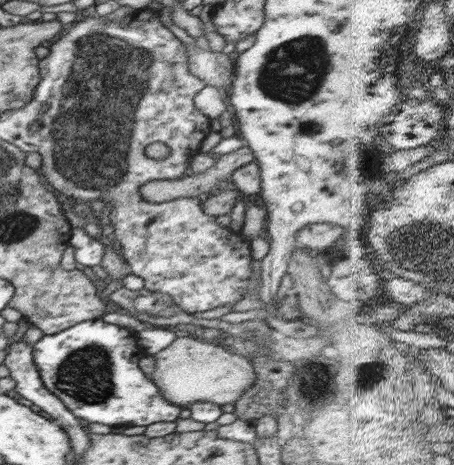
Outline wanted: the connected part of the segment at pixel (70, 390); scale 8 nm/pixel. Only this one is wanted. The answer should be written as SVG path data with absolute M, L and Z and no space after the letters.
M102 319L82 321L59 333L45 334L33 348L33 357L38 367L43 385L56 395L69 411L88 423L114 426L148 426L157 422L175 422L181 407L163 399L163 394L154 381L145 376L139 368L139 359L147 355L138 345L137 334Z

